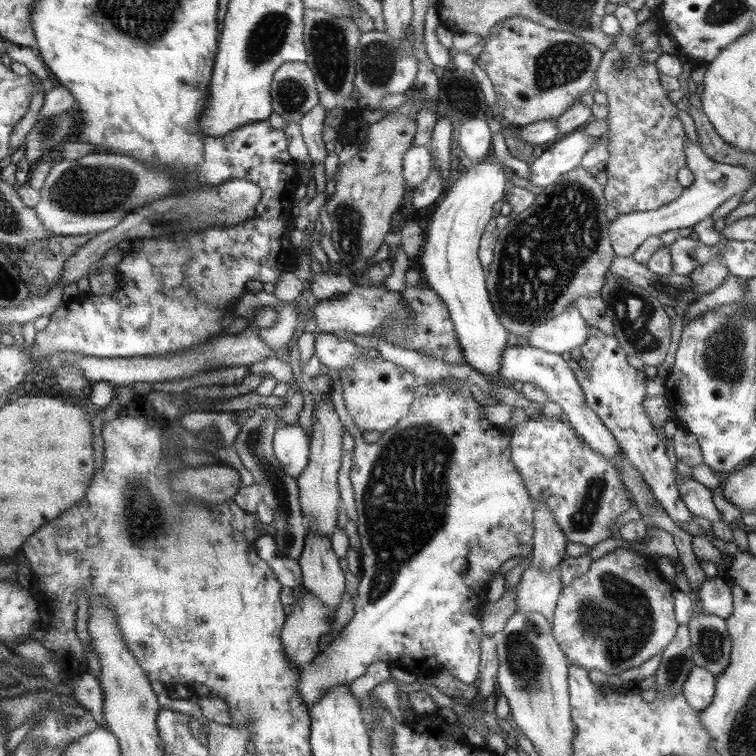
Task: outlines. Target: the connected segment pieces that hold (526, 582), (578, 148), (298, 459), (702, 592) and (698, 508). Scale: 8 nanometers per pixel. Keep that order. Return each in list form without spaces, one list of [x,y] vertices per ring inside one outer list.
[[[559,566],[550,573],[528,567],[517,585],[516,611],[537,612],[548,620],[552,619],[563,589],[559,575]]]
[[[583,128],[560,137],[531,163],[528,180],[540,188],[556,183],[561,176],[580,167],[582,156],[596,139],[584,133]]]
[[[286,425],[277,428],[273,439],[273,449],[282,470],[290,478],[298,478],[307,468],[310,459],[309,437],[300,425]]]
[[[706,578],[697,588],[697,606],[704,614],[728,618],[733,609],[733,596],[727,578]]]
[[[675,472],[679,493],[683,497],[684,504],[696,517],[706,518],[711,523],[720,522],[722,514],[716,509],[712,501],[712,492],[693,478],[683,478]]]

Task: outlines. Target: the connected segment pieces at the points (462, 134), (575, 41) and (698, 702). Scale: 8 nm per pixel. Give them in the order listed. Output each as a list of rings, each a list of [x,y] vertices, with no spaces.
[[[474,118],[459,126],[458,142],[460,148],[467,154],[468,162],[476,163],[479,158],[486,156],[488,150],[493,147],[490,136],[493,133],[488,128],[486,120]]]
[[[513,16],[512,18],[503,19],[504,25],[499,29],[498,33],[495,35],[490,35],[484,41],[484,50],[476,58],[476,63],[486,74],[489,76],[492,81],[493,88],[496,94],[497,104],[502,109],[502,116],[508,120],[510,124],[516,125],[518,128],[535,123],[543,120],[553,119],[563,115],[564,112],[578,102],[578,98],[584,94],[584,92],[589,92],[590,86],[594,86],[594,76],[596,76],[596,70],[598,70],[598,64],[602,58],[602,51],[599,48],[596,48],[593,44],[590,44],[587,40],[584,40],[583,37],[576,36],[575,33],[564,32],[560,29],[551,29],[546,25],[536,24],[533,20],[528,20],[522,16]]]
[[[695,666],[683,686],[683,695],[687,703],[697,711],[704,710],[713,699],[716,676],[705,668]]]

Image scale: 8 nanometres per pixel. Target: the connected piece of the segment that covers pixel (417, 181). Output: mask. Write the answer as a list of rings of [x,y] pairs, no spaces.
[[[427,145],[412,146],[403,156],[403,177],[408,188],[416,189],[433,169],[433,158]]]

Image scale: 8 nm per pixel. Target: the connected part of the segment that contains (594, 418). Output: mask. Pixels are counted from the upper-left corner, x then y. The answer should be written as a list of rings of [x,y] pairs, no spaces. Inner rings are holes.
[[[532,345],[507,346],[503,350],[504,356],[500,360],[499,374],[505,382],[530,382],[541,388],[550,402],[560,404],[564,414],[569,418],[569,424],[596,452],[602,453],[617,468],[617,454],[620,452],[619,444],[603,420],[587,405],[584,391],[576,380],[574,371],[560,354],[546,352]]]

